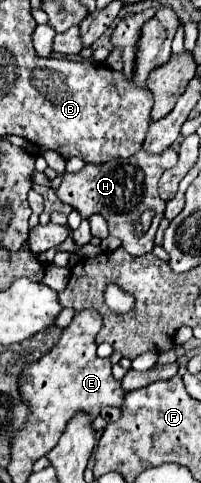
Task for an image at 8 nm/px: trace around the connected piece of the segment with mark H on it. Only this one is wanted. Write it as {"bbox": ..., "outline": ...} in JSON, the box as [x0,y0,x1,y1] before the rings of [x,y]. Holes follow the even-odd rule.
{"bbox":[56,144,180,256],"outline":[[[175,144],[175,150],[170,146],[170,148],[166,148],[166,150],[160,152],[160,154],[152,154],[152,152],[144,150],[144,148],[140,148],[140,150],[138,150],[134,156],[130,156],[130,158],[114,158],[114,160],[108,160],[108,162],[102,162],[102,164],[92,164],[92,162],[88,162],[88,164],[84,164],[84,168],[82,168],[80,172],[76,172],[76,174],[64,174],[62,184],[60,184],[60,188],[56,190],[56,196],[58,196],[62,202],[66,202],[66,204],[70,204],[72,208],[76,208],[82,218],[90,218],[92,214],[102,214],[102,216],[106,218],[108,226],[110,226],[110,234],[122,240],[124,250],[128,250],[128,254],[132,254],[132,256],[142,256],[142,254],[146,254],[146,252],[152,250],[152,246],[154,246],[154,234],[156,234],[156,230],[158,230],[160,220],[164,218],[164,206],[166,206],[166,202],[164,202],[164,200],[160,198],[160,194],[158,194],[158,180],[160,180],[160,176],[162,176],[162,172],[164,172],[166,168],[172,168],[172,166],[178,162],[178,154],[176,154],[176,151],[179,150],[179,147],[180,144]],[[146,210],[154,210],[156,214],[154,214],[154,218],[152,218],[150,228],[148,228],[144,234],[138,236],[138,234],[136,234],[136,224],[138,224],[138,218],[140,218]]]}

